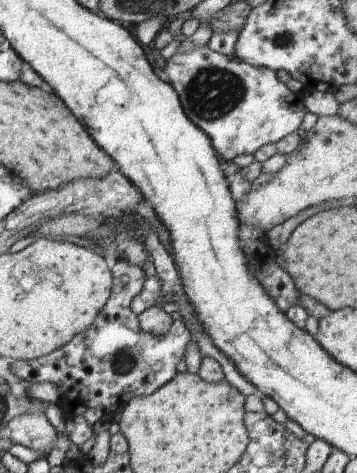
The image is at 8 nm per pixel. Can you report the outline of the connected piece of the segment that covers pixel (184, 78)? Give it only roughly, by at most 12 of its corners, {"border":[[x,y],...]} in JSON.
{"border":[[197,47],[162,72],[229,161],[295,133],[304,100]]}

